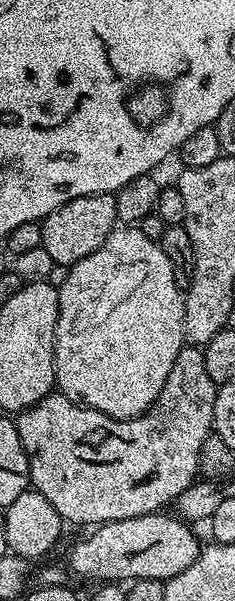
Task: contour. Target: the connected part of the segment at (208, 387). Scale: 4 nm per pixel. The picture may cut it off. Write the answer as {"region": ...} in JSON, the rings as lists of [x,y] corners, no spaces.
{"region":[[[184,345],[172,365],[172,373],[168,373],[168,381],[164,381],[164,389],[160,389],[160,397],[143,415],[137,415],[134,419],[113,419],[99,411],[93,411],[87,407],[81,407],[78,403],[73,403],[68,397],[60,393],[45,395],[36,405],[32,405],[26,411],[19,411],[16,415],[20,441],[24,445],[24,453],[28,457],[28,469],[30,470],[30,487],[39,491],[44,497],[48,497],[48,502],[52,504],[52,509],[60,513],[60,517],[67,524],[70,523],[90,523],[89,525],[99,525],[110,522],[124,521],[126,518],[142,517],[145,514],[161,512],[170,503],[173,504],[188,489],[191,483],[199,478],[198,462],[200,461],[200,445],[212,434],[214,430],[214,410],[216,409],[216,397],[218,396],[219,384],[208,377],[208,369],[204,365],[204,350],[198,345]]]}

